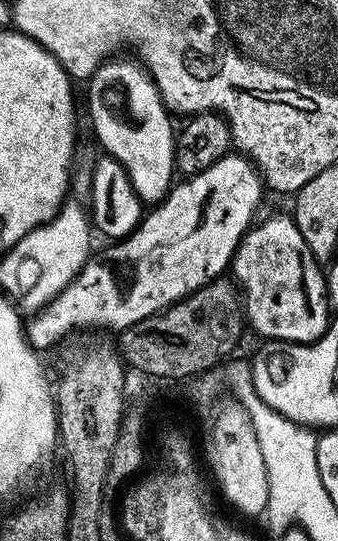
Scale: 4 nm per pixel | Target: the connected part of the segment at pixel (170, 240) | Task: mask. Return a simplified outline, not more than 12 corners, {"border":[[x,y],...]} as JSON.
{"border":[[229,153],[27,320],[120,333],[221,278],[265,184]]}

